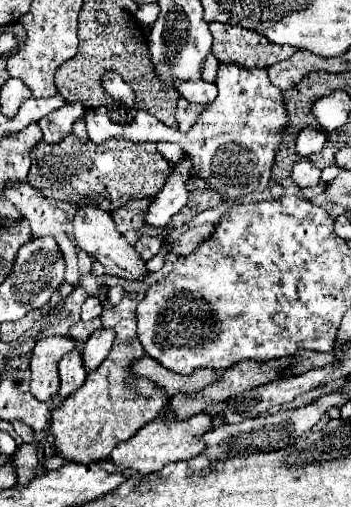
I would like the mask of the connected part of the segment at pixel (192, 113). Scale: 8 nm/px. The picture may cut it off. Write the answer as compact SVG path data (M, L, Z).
M179 99L177 107L175 107L175 119L177 119L179 131L189 131L203 109L205 109L205 105L195 105L195 103L189 103L185 99Z

